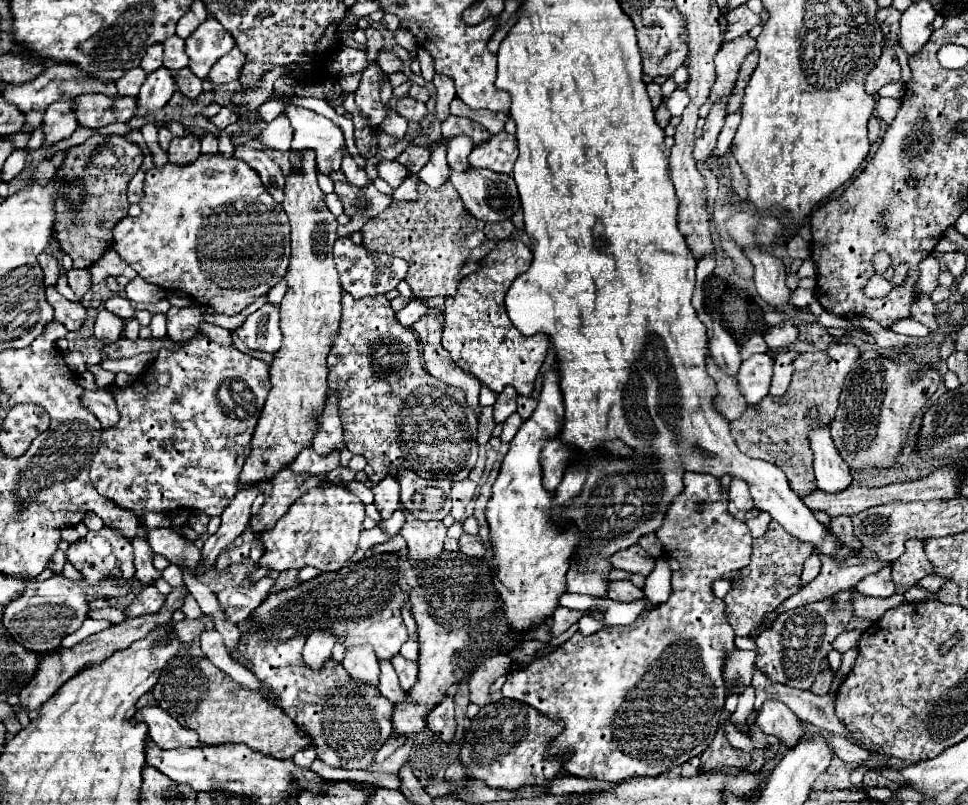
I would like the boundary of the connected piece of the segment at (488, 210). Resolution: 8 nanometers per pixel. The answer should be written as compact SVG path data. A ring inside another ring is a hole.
M465 169L465 171L451 171L451 183L457 189L457 193L461 195L463 203L467 205L469 213L473 213L475 217L481 219L491 219L491 221L501 221L501 219L509 219L513 217L513 213L519 209L519 193L515 187L515 181L511 175L507 173L495 173L491 169Z

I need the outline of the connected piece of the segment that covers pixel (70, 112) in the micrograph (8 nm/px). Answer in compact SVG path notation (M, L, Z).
M61 95L59 101L51 103L45 111L45 117L43 117L43 123L45 123L45 141L49 145L69 137L77 127L77 113L73 109L73 97L69 95Z

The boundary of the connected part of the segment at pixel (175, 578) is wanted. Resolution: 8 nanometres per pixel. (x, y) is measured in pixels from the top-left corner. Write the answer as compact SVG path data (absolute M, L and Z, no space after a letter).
M169 565L165 571L163 571L163 575L161 575L173 589L183 589L185 587L185 583L183 583L183 571L177 567L177 565Z

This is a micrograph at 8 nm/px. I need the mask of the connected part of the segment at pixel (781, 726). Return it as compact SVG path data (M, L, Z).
M767 699L757 715L757 727L767 735L777 735L785 747L793 747L803 737L803 727L789 711L789 707L777 699Z

